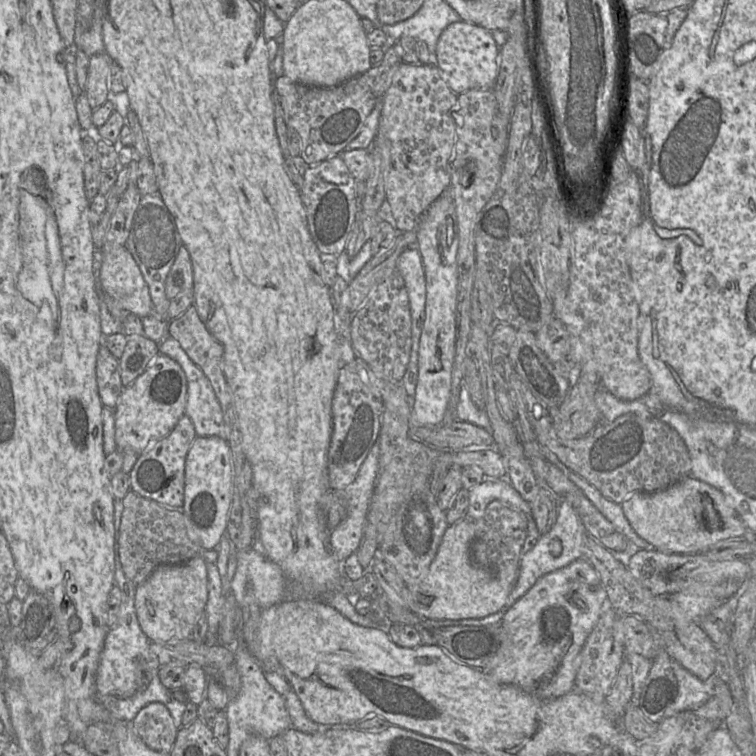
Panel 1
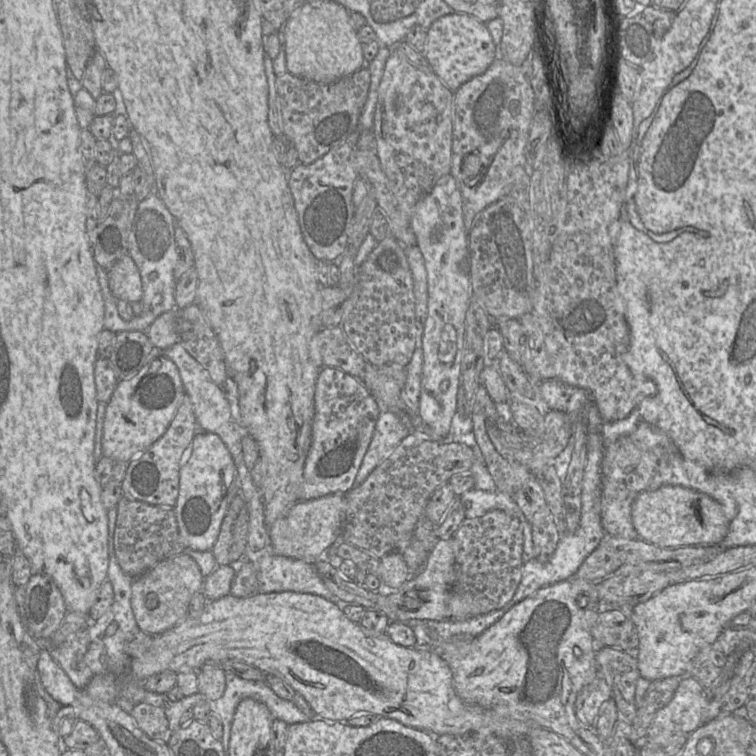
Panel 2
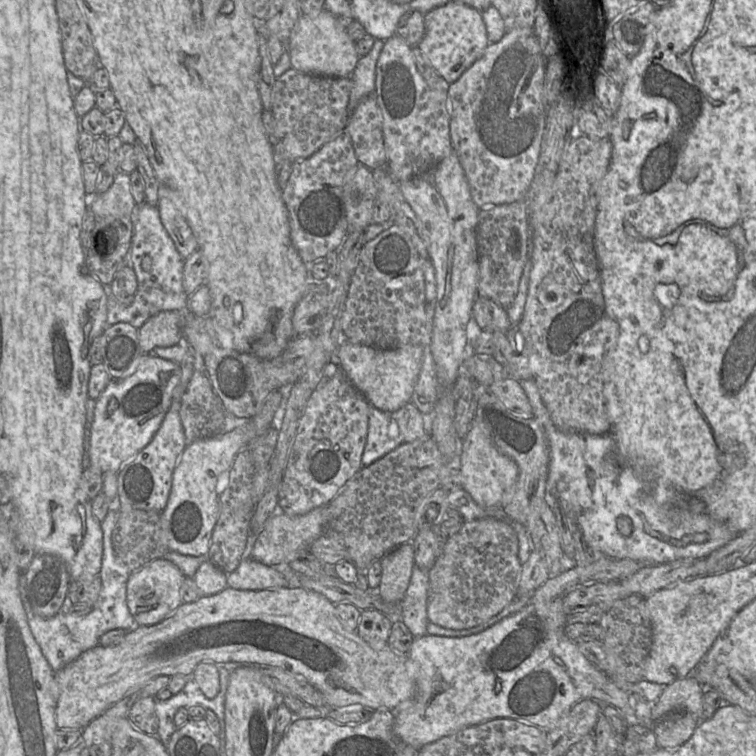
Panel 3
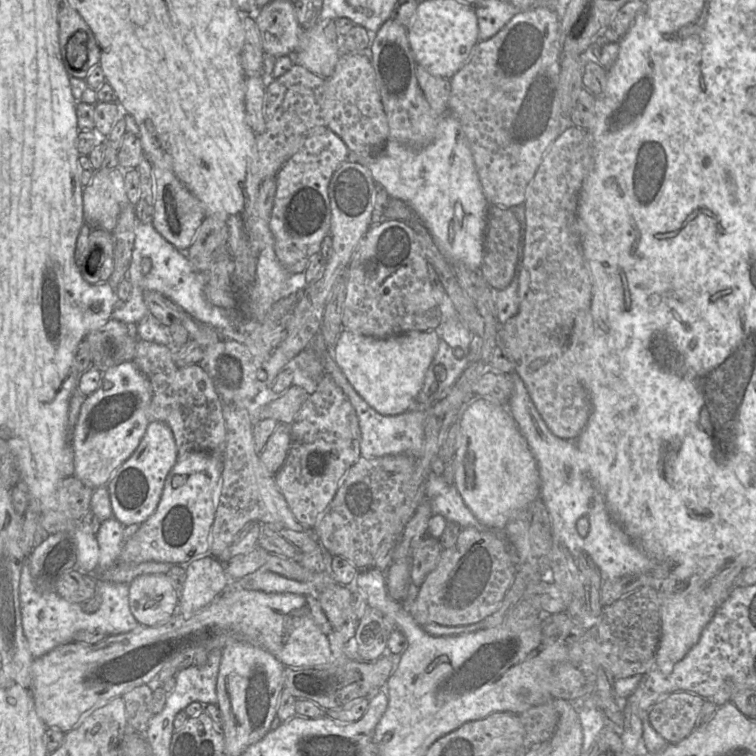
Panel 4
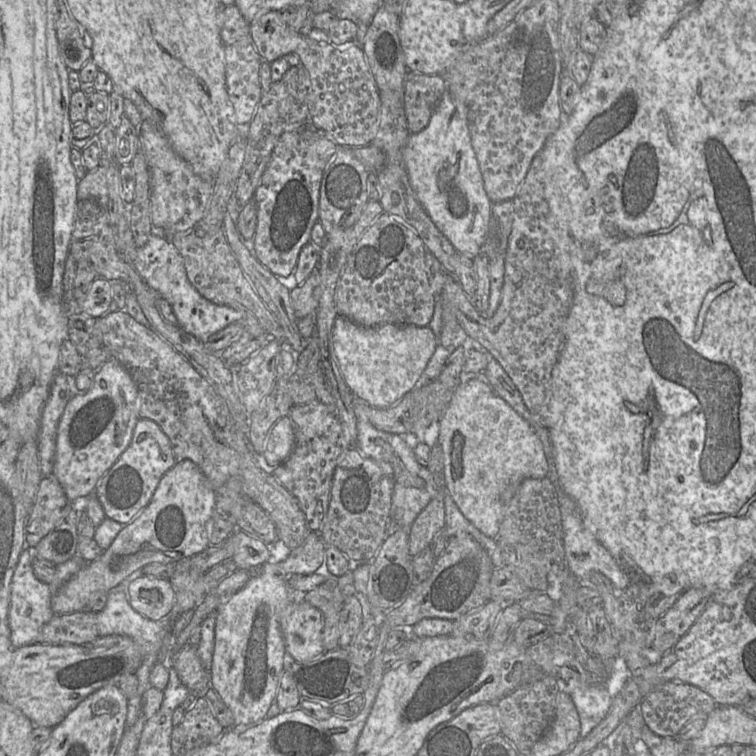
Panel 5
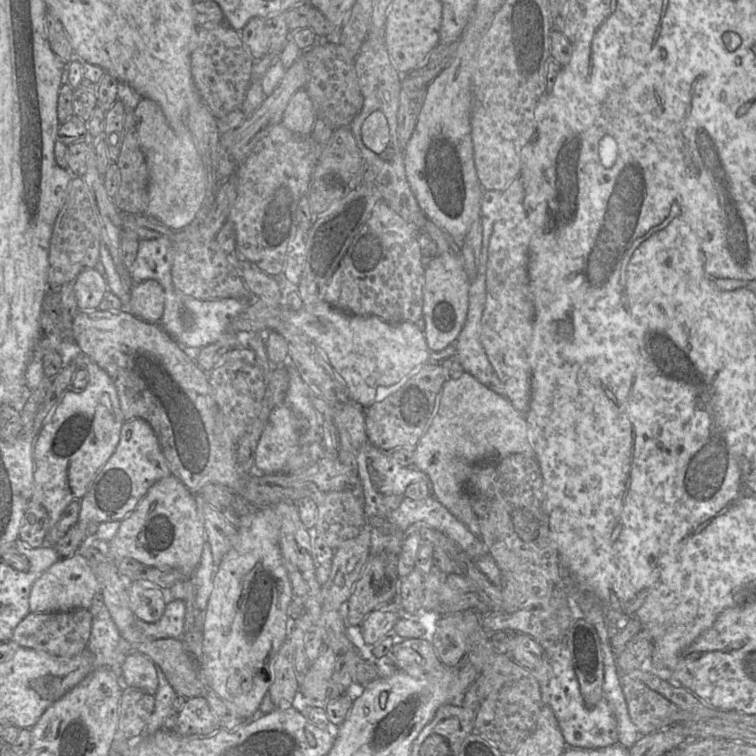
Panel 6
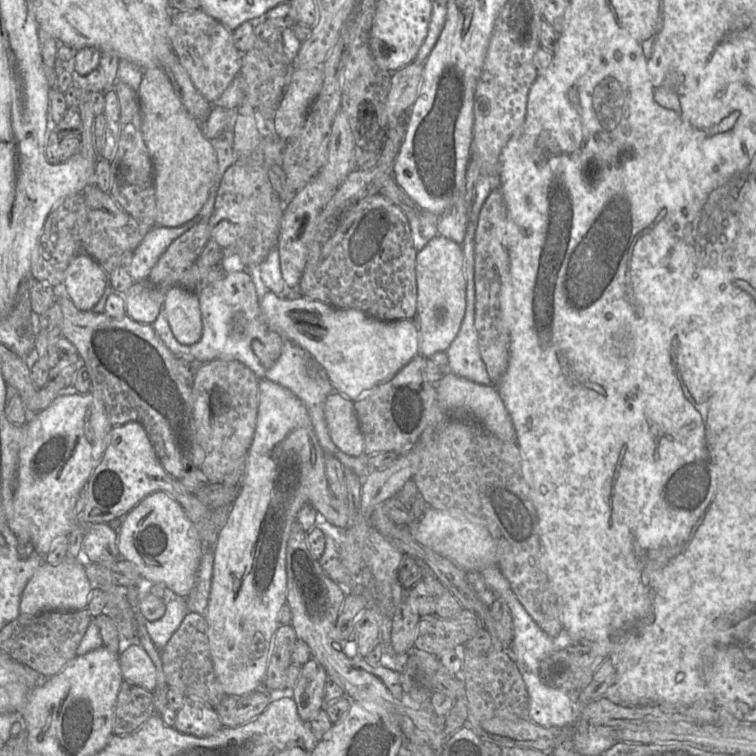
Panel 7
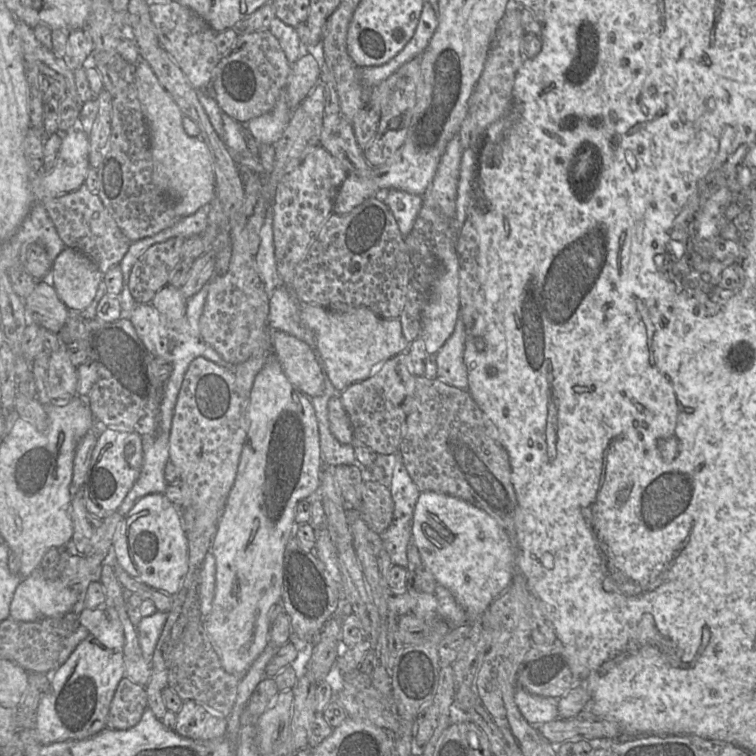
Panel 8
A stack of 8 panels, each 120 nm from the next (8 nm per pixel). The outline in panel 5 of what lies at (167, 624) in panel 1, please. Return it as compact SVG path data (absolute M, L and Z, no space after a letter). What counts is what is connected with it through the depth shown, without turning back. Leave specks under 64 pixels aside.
M142 575L130 582L127 596L136 612L148 619L160 620L172 610L176 591L170 580Z

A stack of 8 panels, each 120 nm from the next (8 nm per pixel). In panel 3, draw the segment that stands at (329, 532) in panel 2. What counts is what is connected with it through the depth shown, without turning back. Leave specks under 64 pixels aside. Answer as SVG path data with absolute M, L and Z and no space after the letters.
M327 506L317 507L304 515L289 516L281 513L273 515L257 534L253 544L251 558L267 565L289 564L299 551L308 551L311 543L323 535L327 519Z

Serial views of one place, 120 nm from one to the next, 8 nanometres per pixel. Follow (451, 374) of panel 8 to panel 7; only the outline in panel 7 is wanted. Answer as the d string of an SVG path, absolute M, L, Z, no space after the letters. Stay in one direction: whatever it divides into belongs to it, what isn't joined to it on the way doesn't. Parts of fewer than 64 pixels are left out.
M479 176L477 180L477 190L479 192L478 198L473 207L470 206L470 220L466 229L466 240L462 248L463 253L463 273L466 284L466 307L465 315L461 323L460 329L455 339L451 342L449 348L446 350L448 355L448 369L451 373L457 376L463 377L480 385L491 385L494 386L491 381L485 364L481 358L478 336L474 324L475 319L475 282L474 282L474 253L475 253L475 231L477 221L480 216L480 211L483 204L491 191L498 184L498 176Z

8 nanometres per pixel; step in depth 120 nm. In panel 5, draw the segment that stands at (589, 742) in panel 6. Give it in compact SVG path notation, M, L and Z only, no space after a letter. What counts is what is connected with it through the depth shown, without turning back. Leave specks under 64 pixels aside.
M558 679L559 692L572 698L581 724L580 739L585 738L608 714L613 697L604 683L588 684L574 680Z

